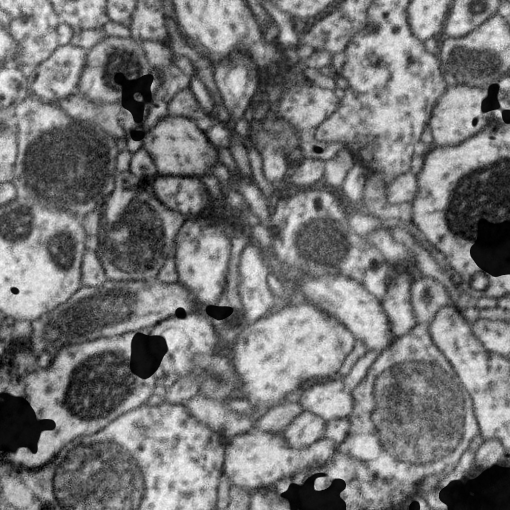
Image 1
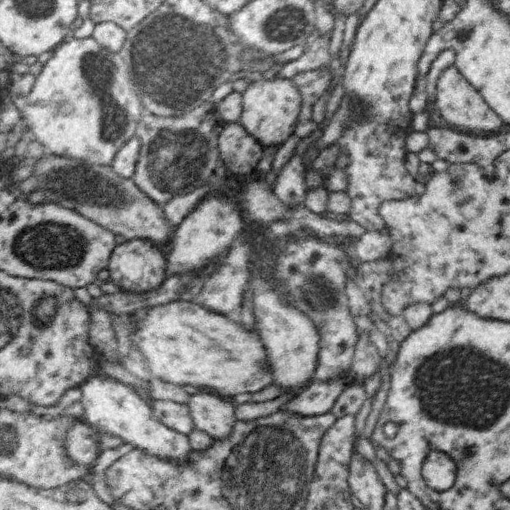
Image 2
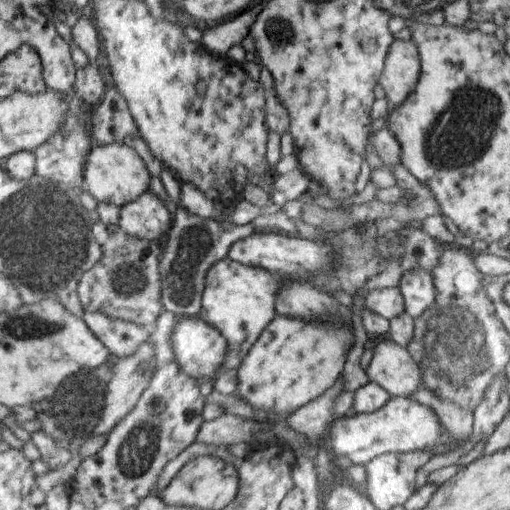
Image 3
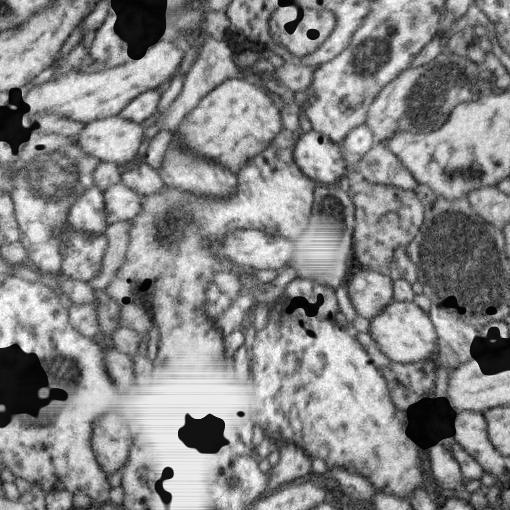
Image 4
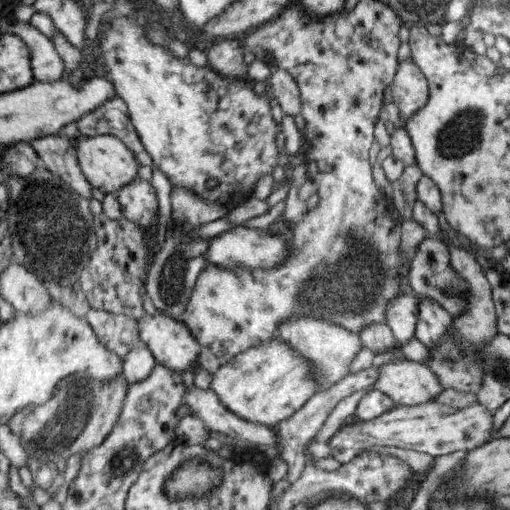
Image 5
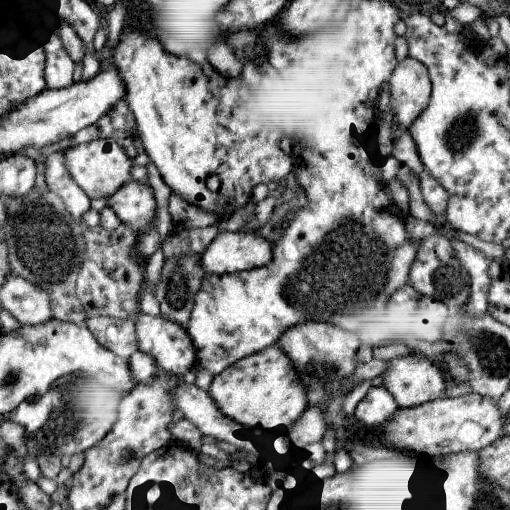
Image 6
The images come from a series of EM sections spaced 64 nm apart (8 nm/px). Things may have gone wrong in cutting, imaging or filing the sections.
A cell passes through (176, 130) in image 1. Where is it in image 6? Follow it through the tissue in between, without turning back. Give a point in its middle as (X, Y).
(100, 167)

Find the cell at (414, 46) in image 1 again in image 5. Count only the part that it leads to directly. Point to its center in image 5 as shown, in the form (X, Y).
(346, 261)

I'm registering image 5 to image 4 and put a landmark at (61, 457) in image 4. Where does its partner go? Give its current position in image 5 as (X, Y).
(452, 74)

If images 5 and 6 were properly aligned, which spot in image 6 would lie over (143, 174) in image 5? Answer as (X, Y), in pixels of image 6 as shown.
(142, 177)

